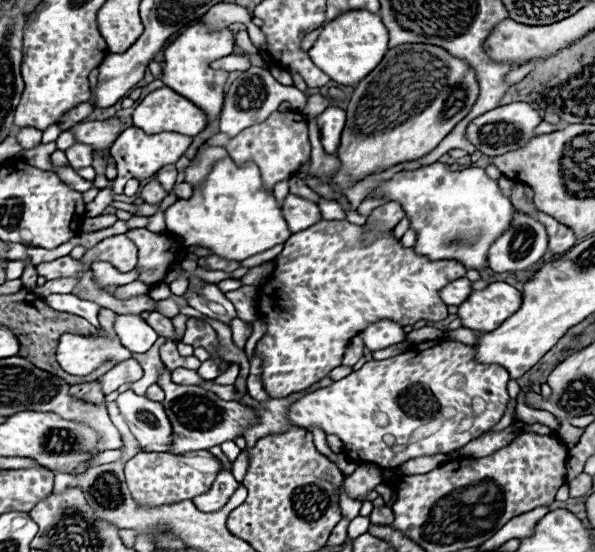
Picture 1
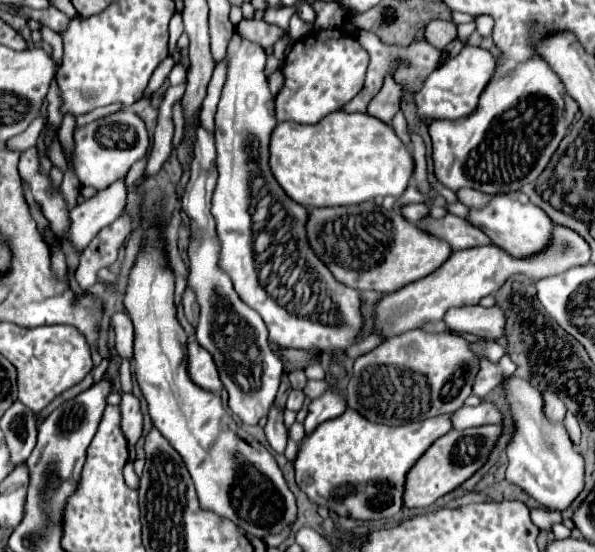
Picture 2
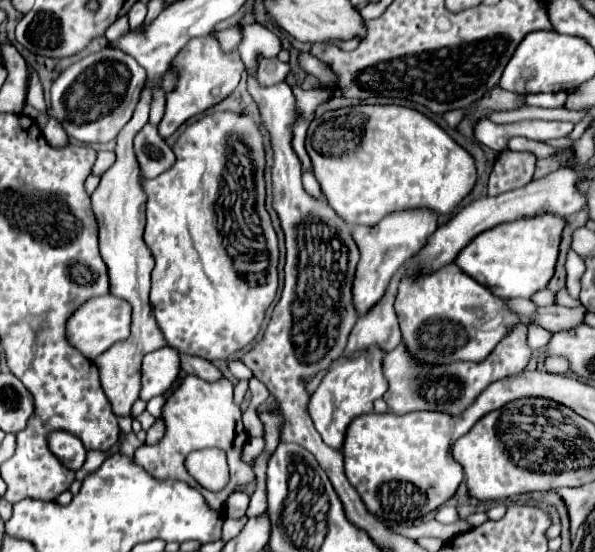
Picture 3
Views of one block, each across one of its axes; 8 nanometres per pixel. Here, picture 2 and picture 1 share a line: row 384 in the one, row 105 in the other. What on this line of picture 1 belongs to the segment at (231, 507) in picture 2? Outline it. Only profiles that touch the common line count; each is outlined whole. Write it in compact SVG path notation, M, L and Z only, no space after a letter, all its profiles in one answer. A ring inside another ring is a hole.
M168 86L150 92L132 114L134 126L148 134L178 132L194 138L208 126L208 116L196 104Z

